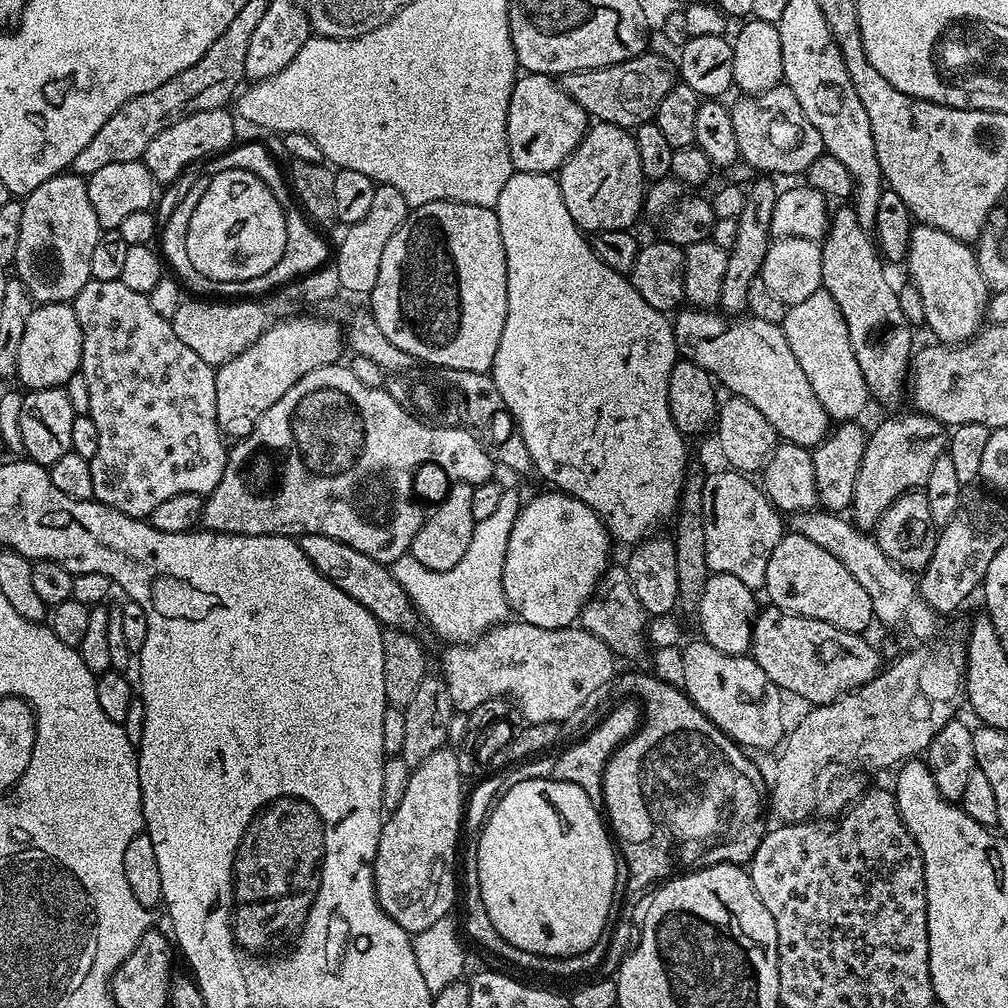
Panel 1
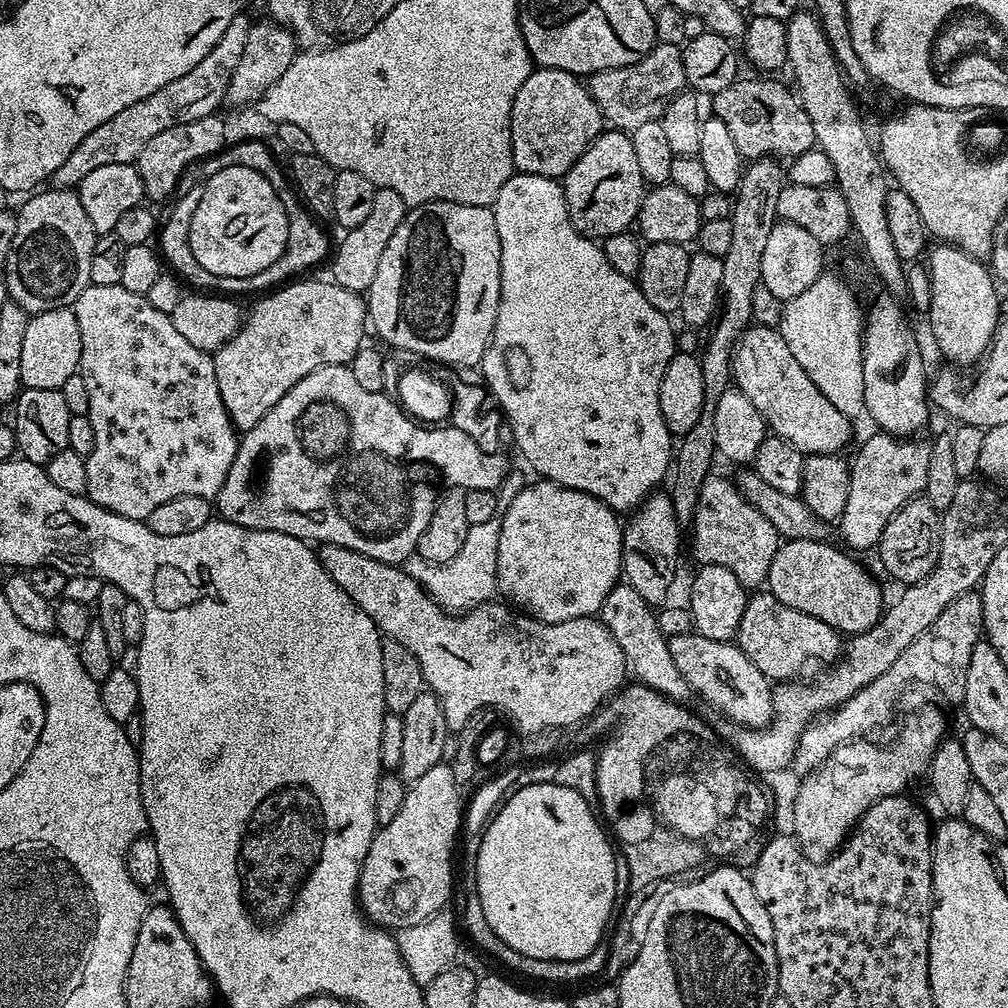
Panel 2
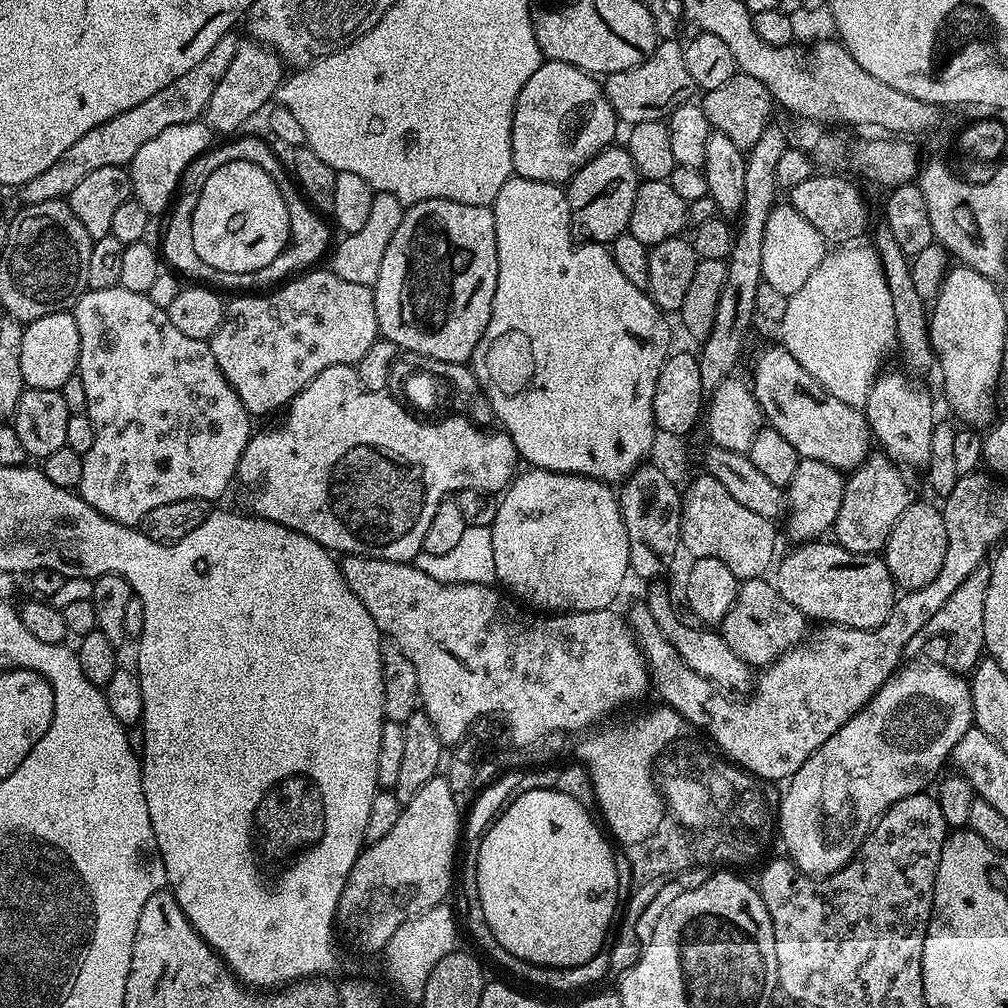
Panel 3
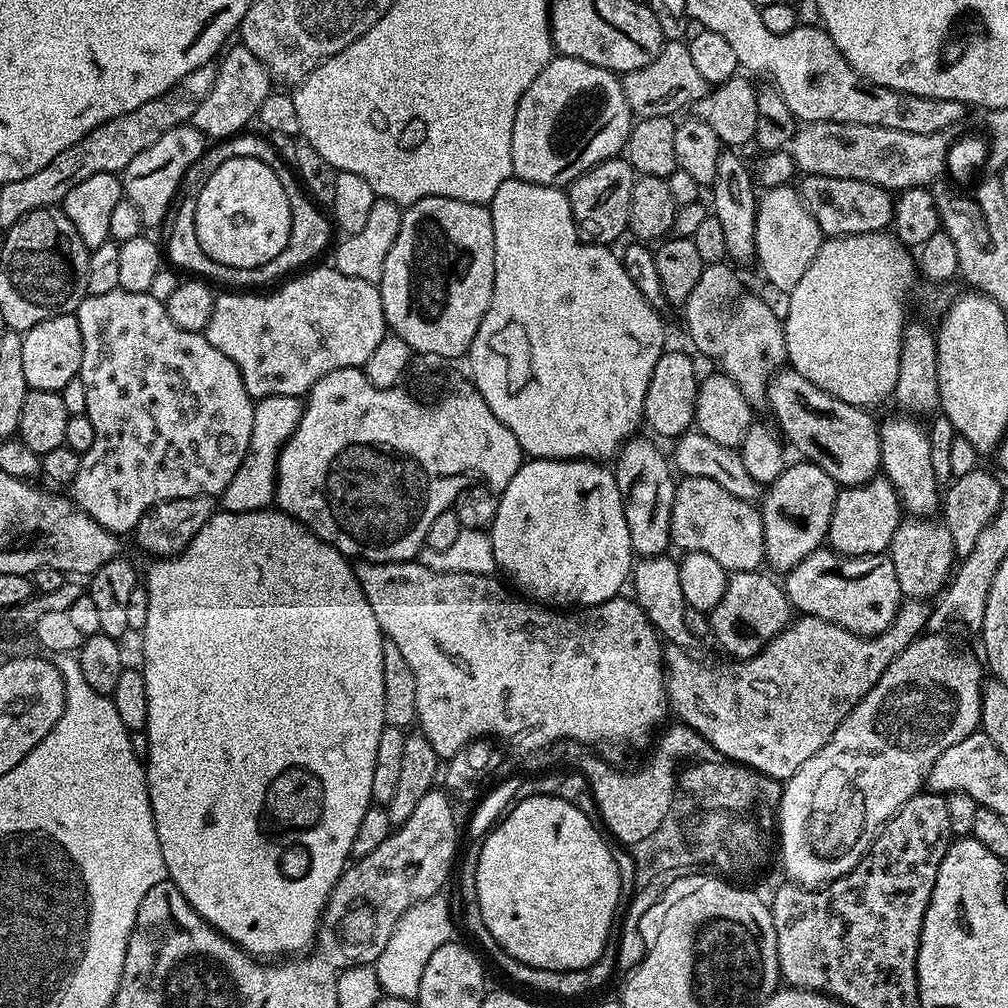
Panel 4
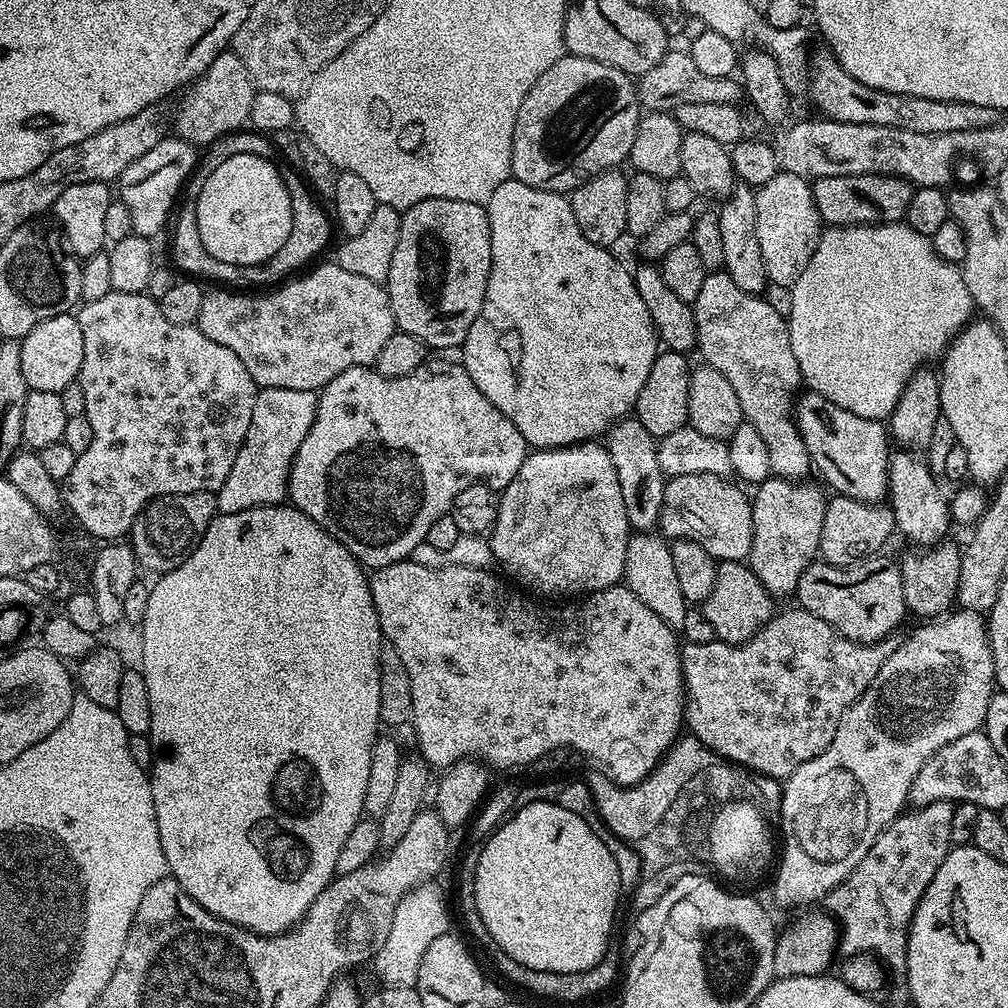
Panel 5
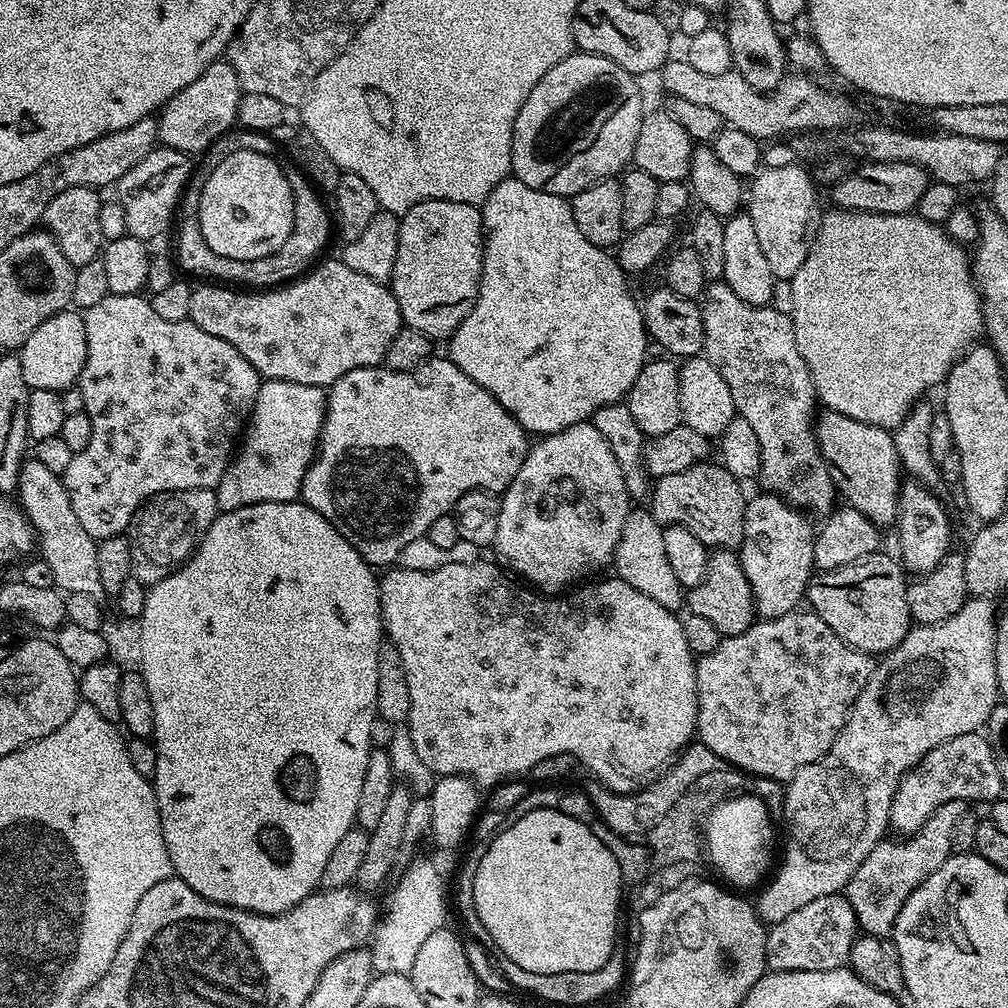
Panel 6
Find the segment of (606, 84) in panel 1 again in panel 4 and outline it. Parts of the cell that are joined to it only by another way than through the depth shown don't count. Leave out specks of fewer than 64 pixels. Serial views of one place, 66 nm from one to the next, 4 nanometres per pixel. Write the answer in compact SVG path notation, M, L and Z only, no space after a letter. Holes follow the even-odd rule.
M684 40L667 41L658 58L650 62L650 66L642 66L642 70L623 73L622 83L626 102L630 106L633 117L641 120L655 116L675 117L679 108L687 109L710 91L706 78L698 74L694 61L690 59L690 50Z

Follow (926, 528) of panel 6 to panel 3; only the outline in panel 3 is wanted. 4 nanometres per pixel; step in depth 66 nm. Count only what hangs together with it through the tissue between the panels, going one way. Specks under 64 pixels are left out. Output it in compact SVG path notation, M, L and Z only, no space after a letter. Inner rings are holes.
M884 370L877 375L862 411L868 419L869 433L875 443L876 440L880 443L877 444L879 451L905 469L923 469L930 458L930 438L938 423L938 416L932 413L931 394L922 385L915 384L911 375L900 372Z

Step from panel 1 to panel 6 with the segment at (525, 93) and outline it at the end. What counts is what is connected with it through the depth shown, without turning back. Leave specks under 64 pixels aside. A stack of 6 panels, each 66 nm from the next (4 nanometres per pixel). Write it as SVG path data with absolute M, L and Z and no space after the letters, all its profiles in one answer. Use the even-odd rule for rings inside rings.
M573 51L571 56L547 70L542 82L530 90L530 98L522 102L522 110L514 118L511 175L534 190L565 198L576 196L603 180L619 177L633 163L634 142L638 142L638 130L642 130L646 111L636 84L639 84L637 77L610 62L610 58Z

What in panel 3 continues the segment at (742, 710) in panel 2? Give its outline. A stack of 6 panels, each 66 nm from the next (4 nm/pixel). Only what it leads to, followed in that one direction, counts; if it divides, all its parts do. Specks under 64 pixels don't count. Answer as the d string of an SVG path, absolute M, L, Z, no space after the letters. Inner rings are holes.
M660 582L653 583L649 588L652 589L648 592L646 603L650 614L654 614L654 622L658 622L658 630L662 630L662 634L666 634L670 646L674 646L674 650L678 650L682 662L686 662L686 666L690 666L690 670L694 670L694 674L706 678L725 693L747 693L754 680L749 664L742 662L738 658L738 654L734 654L734 650L730 650L730 646L726 646L724 640L717 638L713 633L712 637L708 633L711 631L691 629L683 625L677 605L672 605L671 594L660 585Z

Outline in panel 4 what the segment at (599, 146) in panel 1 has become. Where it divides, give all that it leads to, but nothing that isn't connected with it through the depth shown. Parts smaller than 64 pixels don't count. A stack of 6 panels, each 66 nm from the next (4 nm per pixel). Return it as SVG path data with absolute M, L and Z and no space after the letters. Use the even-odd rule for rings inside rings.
M617 158L594 166L586 174L579 176L574 183L567 185L566 191L574 222L591 243L612 246L620 235L628 232L630 194L634 191L637 175L627 160Z

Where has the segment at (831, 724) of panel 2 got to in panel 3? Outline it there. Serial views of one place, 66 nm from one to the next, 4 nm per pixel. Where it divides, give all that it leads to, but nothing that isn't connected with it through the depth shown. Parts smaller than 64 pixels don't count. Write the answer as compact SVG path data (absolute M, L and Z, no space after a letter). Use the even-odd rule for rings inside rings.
M982 566L942 602L942 610L914 634L908 643L908 652L920 654L923 648L928 648L926 652L929 659L935 660L937 664L946 666L952 672L961 674L971 673L972 669L980 663L984 647L984 619L986 618L986 590L990 582L990 567Z

